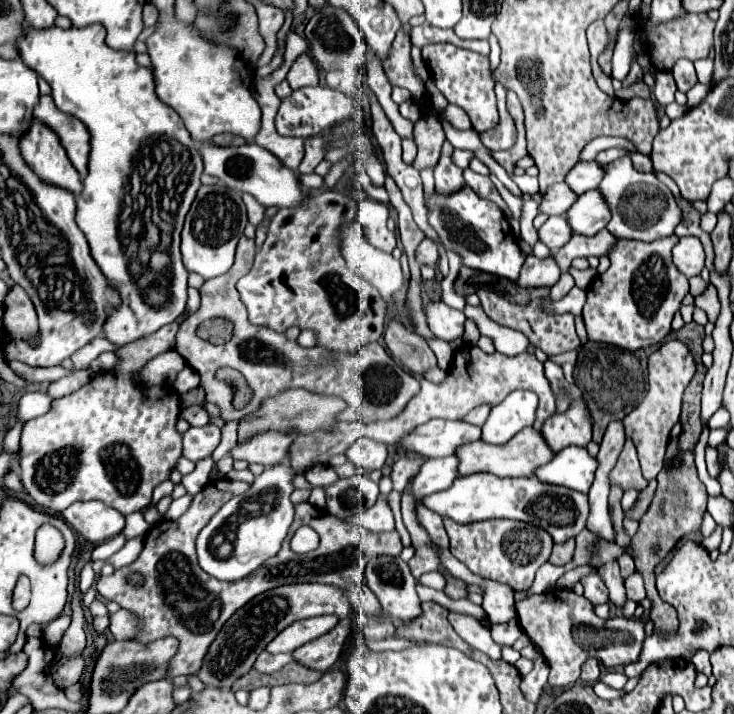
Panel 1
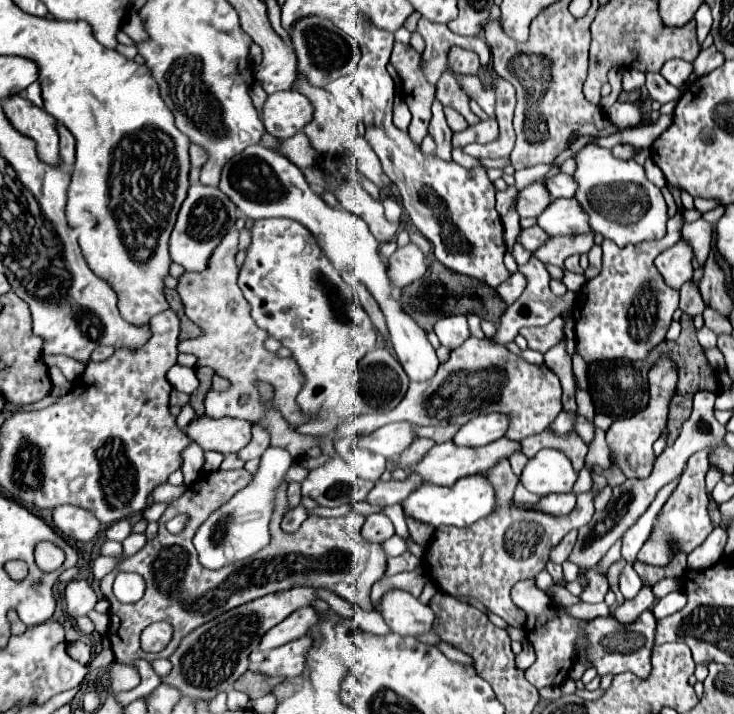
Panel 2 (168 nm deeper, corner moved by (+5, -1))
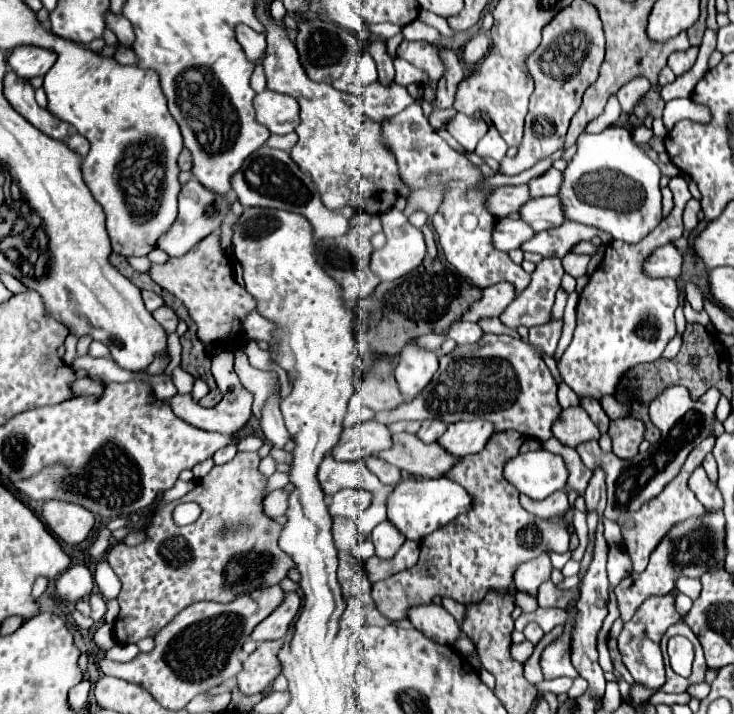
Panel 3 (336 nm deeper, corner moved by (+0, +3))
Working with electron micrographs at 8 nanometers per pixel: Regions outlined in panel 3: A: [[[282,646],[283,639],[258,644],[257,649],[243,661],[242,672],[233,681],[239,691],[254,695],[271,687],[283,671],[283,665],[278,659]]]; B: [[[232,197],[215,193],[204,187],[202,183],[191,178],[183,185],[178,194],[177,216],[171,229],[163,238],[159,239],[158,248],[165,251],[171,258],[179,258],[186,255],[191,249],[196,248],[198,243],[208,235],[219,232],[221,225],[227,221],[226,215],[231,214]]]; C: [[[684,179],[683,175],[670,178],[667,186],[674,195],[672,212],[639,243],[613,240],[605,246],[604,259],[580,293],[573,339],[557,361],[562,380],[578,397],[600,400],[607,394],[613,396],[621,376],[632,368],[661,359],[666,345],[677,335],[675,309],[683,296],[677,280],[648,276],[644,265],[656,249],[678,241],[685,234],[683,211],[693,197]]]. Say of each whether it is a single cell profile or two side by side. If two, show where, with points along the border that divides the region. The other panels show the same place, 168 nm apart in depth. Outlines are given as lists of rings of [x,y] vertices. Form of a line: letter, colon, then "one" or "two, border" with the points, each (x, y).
A: one
B: one
C: one

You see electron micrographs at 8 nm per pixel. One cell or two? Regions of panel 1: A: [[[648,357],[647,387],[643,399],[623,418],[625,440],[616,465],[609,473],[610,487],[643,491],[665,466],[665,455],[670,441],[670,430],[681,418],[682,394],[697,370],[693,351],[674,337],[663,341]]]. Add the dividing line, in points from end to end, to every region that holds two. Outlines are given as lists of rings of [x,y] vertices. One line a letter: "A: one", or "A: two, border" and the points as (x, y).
A: two, border (627, 438), (629, 437), (632, 440), (641, 473), (648, 480)

